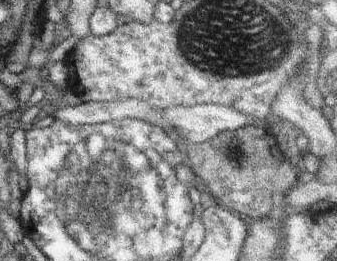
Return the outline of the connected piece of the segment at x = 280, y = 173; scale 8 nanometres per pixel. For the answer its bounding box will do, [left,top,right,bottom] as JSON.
[183,125,297,220]

